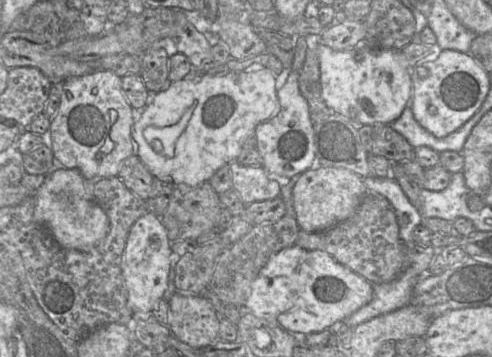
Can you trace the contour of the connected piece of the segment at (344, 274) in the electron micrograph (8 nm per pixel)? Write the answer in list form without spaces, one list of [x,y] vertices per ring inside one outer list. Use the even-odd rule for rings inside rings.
[[[296,244],[272,255],[251,286],[251,294],[244,307],[253,315],[286,330],[303,335],[331,328],[367,305],[373,298],[373,286],[364,277],[340,264],[328,253],[305,250]]]

